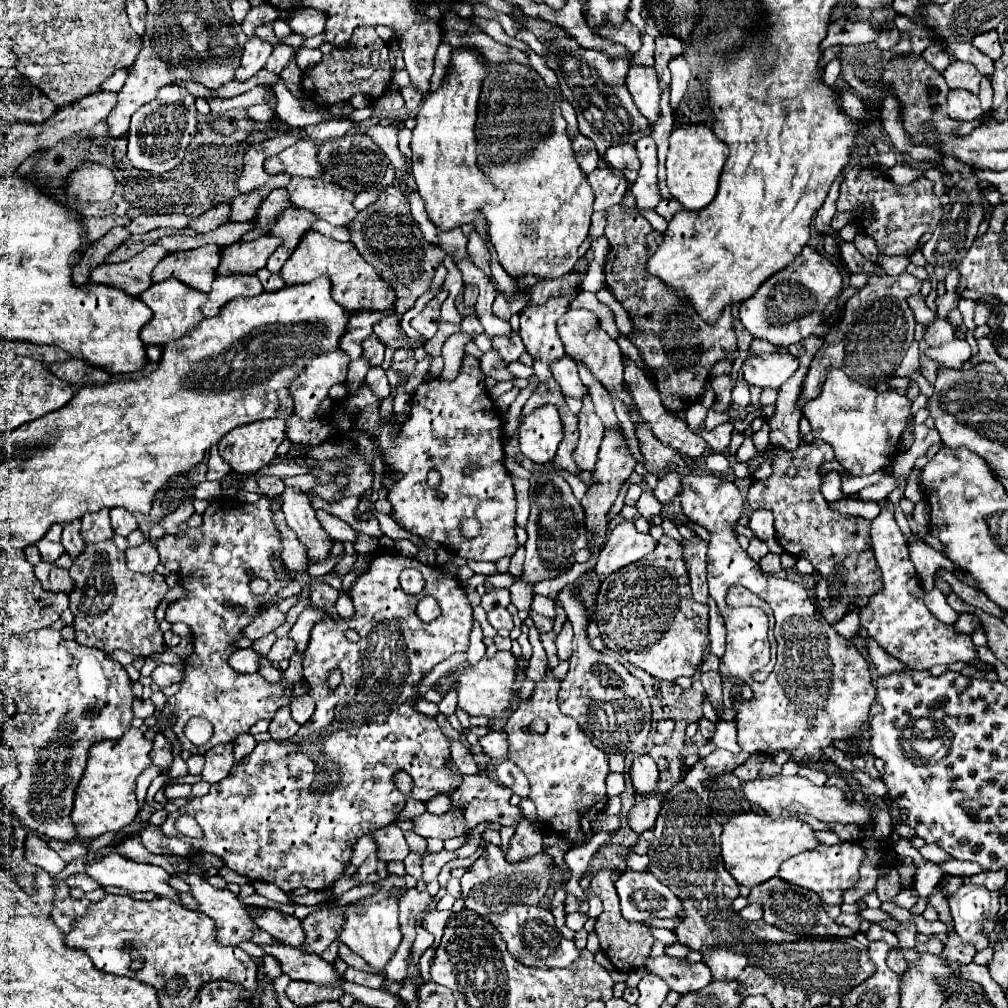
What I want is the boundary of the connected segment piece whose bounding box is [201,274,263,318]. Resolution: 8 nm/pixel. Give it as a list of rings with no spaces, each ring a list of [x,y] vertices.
[[[231,274],[231,276],[215,276],[213,288],[209,292],[209,302],[203,304],[201,312],[211,318],[223,304],[237,296],[257,296],[263,292],[263,286],[255,274]]]

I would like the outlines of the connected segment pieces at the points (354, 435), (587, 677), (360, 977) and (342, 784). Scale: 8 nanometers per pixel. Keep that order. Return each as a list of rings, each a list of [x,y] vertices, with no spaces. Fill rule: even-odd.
[[[325,352],[323,356],[309,360],[305,370],[289,386],[295,404],[293,412],[297,416],[303,420],[325,416],[335,424],[335,442],[349,444],[347,454],[331,460],[317,460],[307,454],[315,446],[291,442],[291,448],[285,454],[289,464],[309,464],[309,474],[317,478],[317,486],[307,492],[309,500],[319,496],[333,504],[347,496],[363,496],[373,488],[373,460],[379,454],[381,462],[389,470],[389,476],[395,480],[387,488],[391,518],[399,522],[407,532],[435,540],[449,548],[453,554],[471,560],[497,562],[503,556],[513,556],[517,548],[515,486],[511,474],[503,464],[505,436],[503,422],[499,422],[501,414],[481,384],[485,376],[479,370],[479,360],[465,356],[459,376],[453,382],[431,378],[431,382],[421,384],[421,388],[413,394],[411,412],[405,422],[397,422],[395,414],[383,418],[381,398],[373,394],[365,382],[355,392],[349,392],[341,402],[333,402],[333,408],[327,414],[321,410],[323,400],[329,398],[329,388],[347,380],[349,364],[351,358],[347,352]],[[467,468],[471,468],[469,474],[463,472]],[[429,470],[437,470],[441,474],[441,486],[437,490],[443,494],[443,498],[437,498],[437,492],[427,486]],[[339,472],[345,472],[347,476],[345,486],[339,486],[335,482],[335,476]],[[467,518],[477,518],[481,522],[481,532],[475,538],[463,538],[461,534],[461,522]]]
[[[567,584],[559,590],[557,600],[565,608],[567,616],[573,622],[573,656],[571,668],[561,682],[559,690],[559,708],[563,714],[577,720],[585,736],[607,754],[639,754],[643,752],[649,730],[651,730],[651,702],[637,676],[633,676],[613,652],[593,650],[587,634],[587,608],[583,600],[576,596],[575,584]]]
[[[347,966],[347,970],[345,970],[343,976],[347,980],[355,982],[355,984],[369,986],[369,988],[381,988],[383,986],[383,980],[385,980],[385,976],[379,976],[379,974],[373,974],[373,972],[365,972],[365,970],[357,970],[353,966]]]
[[[391,550],[391,552],[379,552],[379,554],[371,560],[367,572],[361,574],[361,576],[353,582],[353,586],[351,586],[351,590],[349,590],[349,596],[351,596],[353,606],[355,606],[355,616],[353,616],[353,618],[331,618],[331,616],[325,616],[325,618],[323,618],[319,624],[315,624],[315,628],[311,630],[311,640],[309,640],[309,646],[307,646],[307,650],[305,650],[305,654],[303,654],[303,656],[305,656],[305,660],[303,660],[303,670],[305,670],[305,672],[303,672],[303,680],[305,680],[307,686],[309,686],[309,694],[311,694],[311,696],[315,698],[315,702],[317,702],[317,708],[315,708],[311,720],[307,720],[307,724],[303,724],[303,726],[299,728],[299,732],[297,732],[293,738],[289,738],[289,740],[257,742],[257,746],[253,748],[253,752],[251,752],[249,756],[245,756],[245,758],[241,760],[241,764],[235,764],[235,766],[231,768],[231,772],[229,772],[227,778],[223,778],[223,780],[217,782],[217,784],[211,784],[211,790],[209,790],[205,796],[187,800],[185,806],[181,806],[177,812],[171,812],[171,814],[167,816],[167,820],[165,820],[165,824],[159,826],[161,832],[163,832],[165,836],[189,840],[189,844],[191,844],[195,850],[199,850],[199,852],[209,852],[209,854],[221,858],[221,862],[223,862],[227,868],[235,870],[237,874],[243,874],[243,876],[247,876],[247,878],[251,878],[251,880],[271,882],[271,884],[279,886],[283,892],[293,892],[293,890],[299,888],[299,886],[307,886],[309,890],[329,890],[329,888],[333,886],[333,882],[339,880],[339,878],[345,874],[345,868],[347,868],[347,864],[351,862],[351,856],[353,856],[353,846],[355,846],[355,842],[357,842],[363,834],[371,834],[371,832],[375,832],[375,830],[379,830],[379,828],[383,828],[383,826],[387,826],[387,824],[391,824],[391,822],[397,820],[397,814],[403,810],[403,806],[405,806],[405,802],[407,802],[407,796],[399,794],[399,790],[393,788],[391,774],[393,774],[395,770],[407,770],[407,772],[413,776],[413,790],[411,790],[411,796],[409,796],[409,798],[423,800],[423,802],[431,800],[431,798],[437,796],[437,794],[451,794],[451,792],[459,786],[459,782],[461,782],[461,774],[459,774],[457,780],[455,780],[453,774],[447,772],[447,770],[443,768],[445,760],[449,758],[449,742],[447,742],[447,736],[441,732],[441,728],[437,726],[435,718],[425,716],[425,714],[421,714],[421,712],[415,710],[415,702],[419,700],[419,694],[415,692],[415,686],[413,686],[413,684],[421,684],[421,680],[433,670],[433,666],[437,666],[439,662],[443,662],[443,660],[449,658],[451,654],[455,654],[455,652],[465,652],[465,650],[469,648],[469,632],[471,632],[471,624],[473,624],[473,608],[471,608],[471,604],[469,604],[469,600],[467,600],[467,596],[465,596],[465,592],[463,592],[463,586],[459,584],[459,580],[455,580],[453,576],[445,574],[441,568],[421,564],[419,560],[405,558],[405,556],[401,556],[399,552],[393,552],[393,550]],[[405,568],[417,568],[417,570],[423,574],[423,578],[425,578],[425,588],[423,588],[419,594],[407,594],[407,592],[401,590],[401,586],[399,586],[399,574],[401,574],[401,570],[405,570]],[[423,596],[433,596],[433,598],[441,604],[441,616],[435,618],[435,620],[429,622],[429,624],[421,622],[421,620],[417,618],[417,614],[415,614],[415,606],[417,606],[417,602],[419,602]],[[347,628],[357,630],[359,642],[349,642],[349,640],[345,638],[343,632],[345,632]],[[335,666],[339,666],[339,668],[343,670],[343,682],[341,682],[335,690],[329,690],[329,688],[327,688],[327,674],[329,674],[329,670],[335,668]],[[181,814],[191,814],[191,816],[199,822],[199,826],[201,826],[201,830],[203,830],[203,838],[201,838],[201,840],[181,836],[181,834],[175,830],[175,818],[181,816]]]

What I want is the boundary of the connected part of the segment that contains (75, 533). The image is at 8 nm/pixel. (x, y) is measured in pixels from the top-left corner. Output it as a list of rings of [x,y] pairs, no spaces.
[[[81,518],[63,526],[63,538],[61,538],[61,542],[63,542],[65,550],[71,554],[71,558],[75,558],[83,550],[85,542],[81,538]]]

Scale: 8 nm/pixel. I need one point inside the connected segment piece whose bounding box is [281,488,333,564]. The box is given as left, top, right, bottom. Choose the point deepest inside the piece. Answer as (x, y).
(300, 516)

